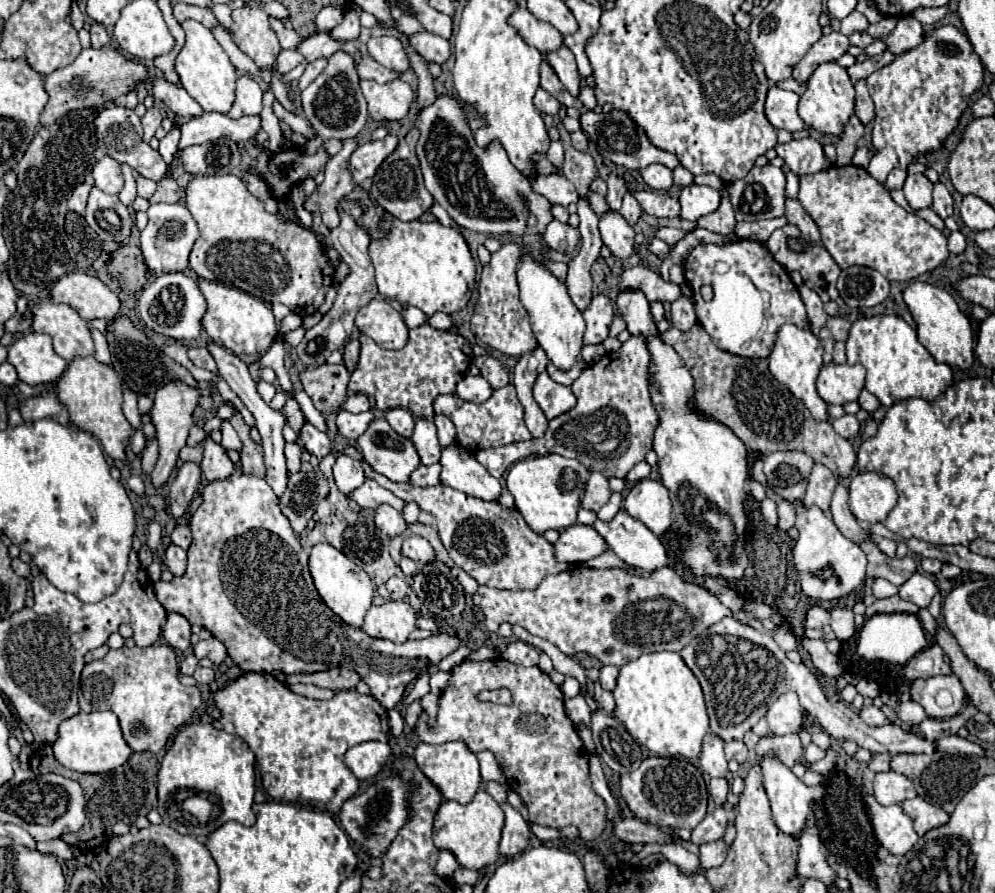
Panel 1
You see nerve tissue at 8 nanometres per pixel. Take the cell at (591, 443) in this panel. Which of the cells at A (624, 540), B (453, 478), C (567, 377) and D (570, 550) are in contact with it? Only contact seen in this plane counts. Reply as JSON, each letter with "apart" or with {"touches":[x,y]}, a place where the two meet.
{"A":"apart","B":{"touches":[492,475]},"C":{"touches":[578,376]},"D":"apart"}

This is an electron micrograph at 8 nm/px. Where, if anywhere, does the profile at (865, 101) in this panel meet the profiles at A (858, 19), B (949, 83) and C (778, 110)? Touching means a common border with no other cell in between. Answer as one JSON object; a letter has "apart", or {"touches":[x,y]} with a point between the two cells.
{"A":"apart","B":{"touches":[872,101]},"C":"apart"}

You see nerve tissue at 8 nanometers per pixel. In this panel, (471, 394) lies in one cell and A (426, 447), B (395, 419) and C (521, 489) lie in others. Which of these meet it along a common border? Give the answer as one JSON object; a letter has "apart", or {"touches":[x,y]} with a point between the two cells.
{"A":"apart","B":"apart","C":"apart"}

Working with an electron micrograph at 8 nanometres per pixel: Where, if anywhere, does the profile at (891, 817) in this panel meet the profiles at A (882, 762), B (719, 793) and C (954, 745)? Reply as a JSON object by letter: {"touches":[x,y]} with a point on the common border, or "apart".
{"A":"apart","B":"apart","C":"apart"}

